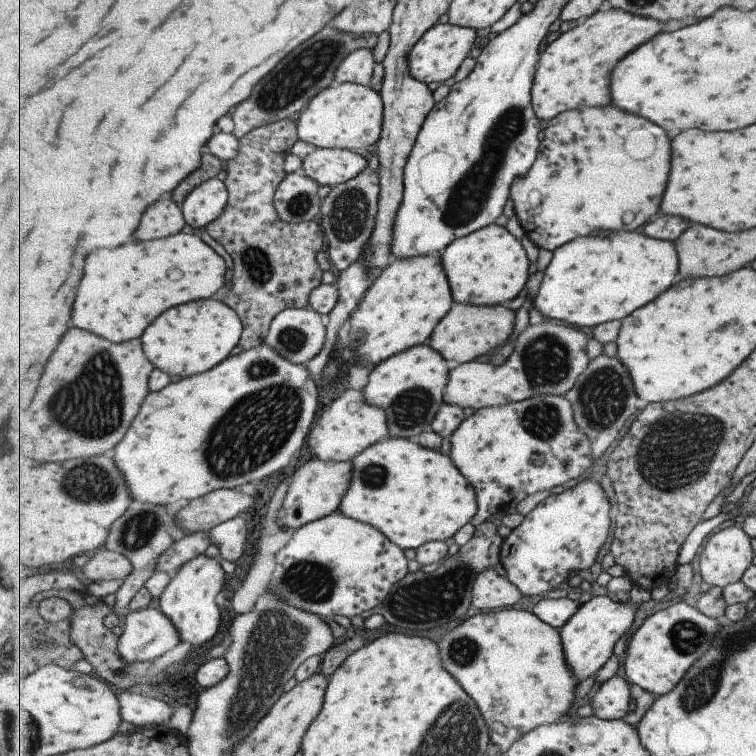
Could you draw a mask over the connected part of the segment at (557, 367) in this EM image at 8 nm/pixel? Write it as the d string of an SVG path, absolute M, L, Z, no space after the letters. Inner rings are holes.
M551 320L539 326L529 323L514 342L515 350L505 364L495 366L491 361L475 360L453 368L448 388L445 389L444 402L477 411L521 402L539 395L566 395L590 363L585 352L585 334L577 330L576 325L565 321Z

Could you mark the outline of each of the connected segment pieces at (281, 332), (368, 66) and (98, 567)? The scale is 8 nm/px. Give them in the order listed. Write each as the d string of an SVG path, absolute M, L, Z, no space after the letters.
M311 306L285 309L272 322L266 343L297 364L307 364L324 349L325 324Z
M357 49L348 54L339 66L336 84L357 83L370 85L373 78L373 50Z
M101 549L95 553L83 568L82 574L93 580L125 580L134 572L134 566L125 558L125 554L120 554L107 549Z

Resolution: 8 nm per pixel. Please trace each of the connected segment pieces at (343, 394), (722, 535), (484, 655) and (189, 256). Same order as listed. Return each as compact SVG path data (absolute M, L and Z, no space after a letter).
M343 389L313 428L313 434L309 435L309 448L312 458L325 462L347 462L370 446L389 438L390 434L387 411L369 403L363 389Z
M726 527L713 534L699 558L702 580L724 589L739 582L753 564L751 537L743 527Z
M514 607L474 615L444 635L440 648L445 668L457 678L457 682L461 682L461 686L465 686L465 690L469 690L480 706L485 722L488 722L490 744L497 744L502 753L539 726L557 724L574 704L575 688L582 681L565 658L560 630L543 622L533 611Z
M198 231L192 234L180 232L153 242L129 242L117 250L93 252L89 254L89 262L85 266L85 282L81 282L77 296L73 324L117 344L140 338L149 324L165 310L188 302L210 299L215 292L222 290L227 280L227 271L227 262L207 242L203 242Z

